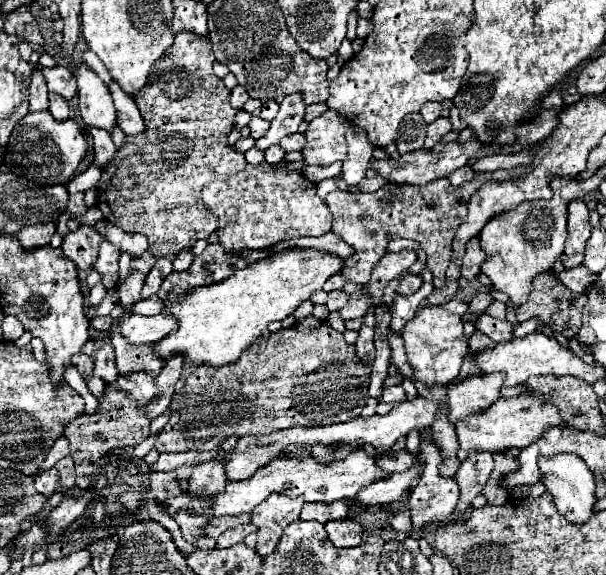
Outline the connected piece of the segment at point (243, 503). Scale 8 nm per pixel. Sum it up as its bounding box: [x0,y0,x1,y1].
[166,452,388,516]

